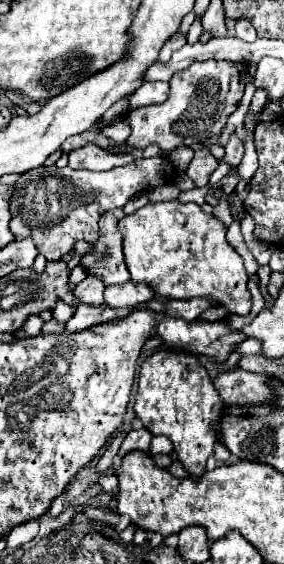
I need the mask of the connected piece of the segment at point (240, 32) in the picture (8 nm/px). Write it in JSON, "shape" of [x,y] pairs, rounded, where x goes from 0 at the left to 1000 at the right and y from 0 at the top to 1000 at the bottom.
{"shape":[[[845,32],[824,43],[824,64],[831,67],[859,67],[866,74],[887,74],[887,71],[901,71],[901,53],[866,32]]]}

